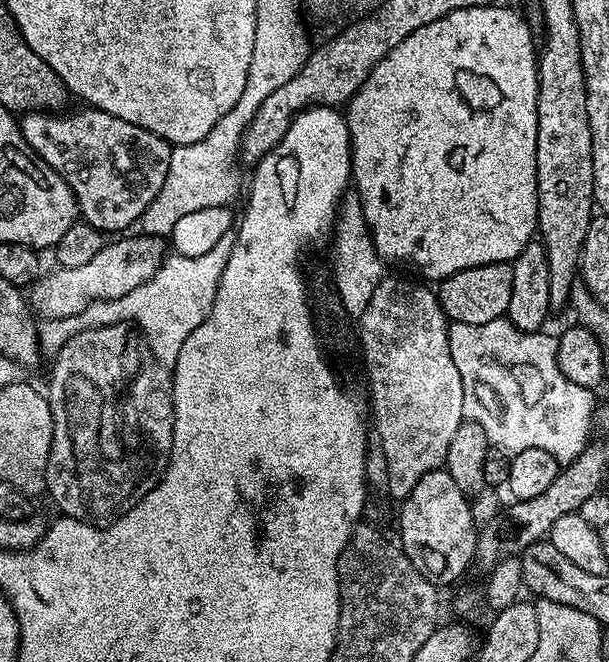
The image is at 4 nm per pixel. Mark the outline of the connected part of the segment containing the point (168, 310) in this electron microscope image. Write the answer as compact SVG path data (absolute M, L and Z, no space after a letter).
M231 235L223 236L210 251L201 256L169 255L145 284L122 298L93 300L86 306L86 310L76 316L57 320L41 319L38 324L41 349L45 353L55 354L59 348L66 346L66 342L70 342L70 338L87 328L135 322L146 333L151 355L165 366L176 365L178 354L182 351L182 342L186 342L186 338L190 338L190 334L194 334L194 330L198 330L198 326L202 326L204 319L212 312L218 282L230 258L232 241Z

